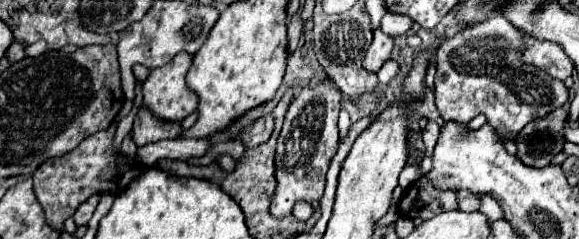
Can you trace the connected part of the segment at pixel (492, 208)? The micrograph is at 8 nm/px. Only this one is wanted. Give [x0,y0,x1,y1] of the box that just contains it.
[477,194,503,220]

